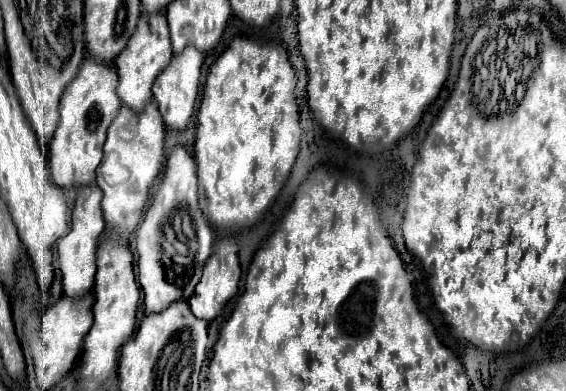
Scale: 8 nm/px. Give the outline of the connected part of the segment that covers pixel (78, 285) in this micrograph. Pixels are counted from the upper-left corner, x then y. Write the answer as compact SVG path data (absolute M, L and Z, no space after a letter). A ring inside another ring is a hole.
M85 186L79 190L77 194L77 202L73 208L73 224L71 224L71 232L61 238L57 252L59 252L59 266L63 272L63 294L77 300L85 294L89 294L93 290L95 284L95 272L97 272L97 244L99 244L99 236L105 228L105 220L103 220L103 212L101 212L101 196L99 196L99 188L97 186Z

